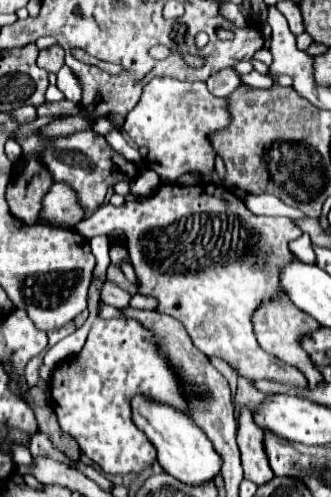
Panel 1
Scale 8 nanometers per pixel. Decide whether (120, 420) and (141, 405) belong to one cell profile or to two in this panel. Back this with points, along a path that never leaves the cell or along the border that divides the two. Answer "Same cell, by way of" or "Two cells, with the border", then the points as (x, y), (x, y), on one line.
Two cells, with the border (146, 436), (131, 420), (132, 408), (130, 399), (137, 394), (146, 394), (155, 400), (161, 401), (163, 404), (169, 405)

